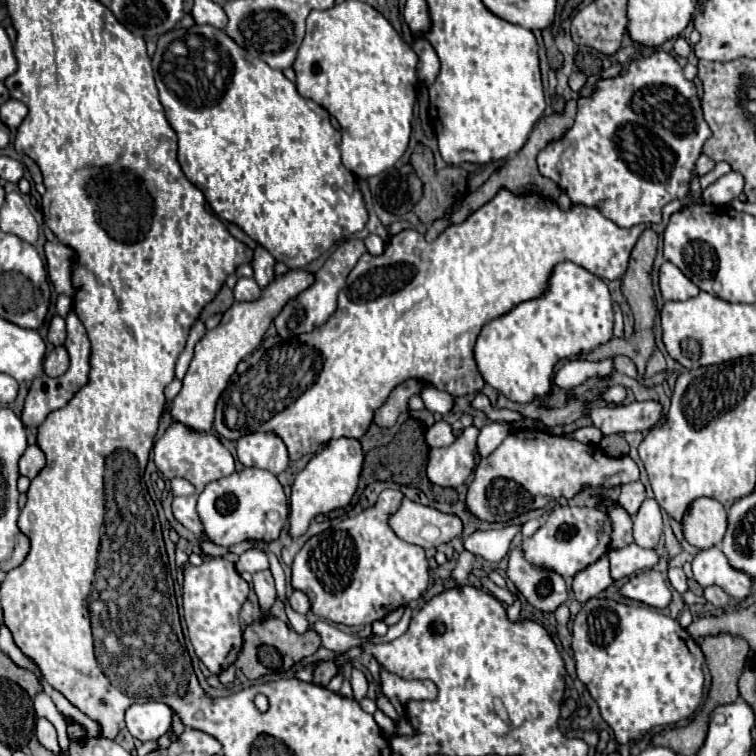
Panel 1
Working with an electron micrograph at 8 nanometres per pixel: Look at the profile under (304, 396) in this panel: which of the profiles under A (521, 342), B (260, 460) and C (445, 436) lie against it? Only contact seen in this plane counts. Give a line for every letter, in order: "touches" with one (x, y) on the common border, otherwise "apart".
A: touches (523, 302)
B: touches (272, 434)
C: apart

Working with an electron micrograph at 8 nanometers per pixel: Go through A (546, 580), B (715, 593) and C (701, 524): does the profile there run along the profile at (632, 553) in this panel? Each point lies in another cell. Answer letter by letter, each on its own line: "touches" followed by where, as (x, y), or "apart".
A: apart
B: apart
C: apart

